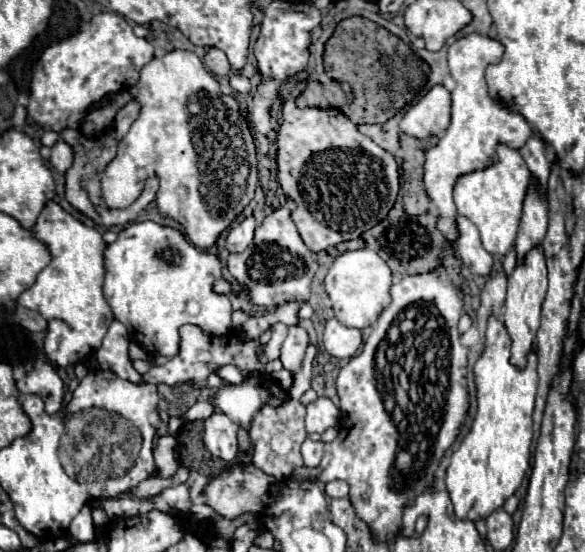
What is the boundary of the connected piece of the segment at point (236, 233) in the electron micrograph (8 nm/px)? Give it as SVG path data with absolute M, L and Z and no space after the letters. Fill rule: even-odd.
M248 216L238 226L234 226L230 230L230 234L226 236L226 248L228 248L228 252L242 252L242 250L246 250L246 246L254 238L254 228L256 228L254 216Z

